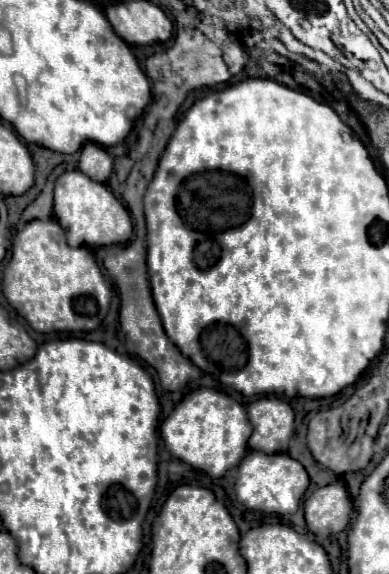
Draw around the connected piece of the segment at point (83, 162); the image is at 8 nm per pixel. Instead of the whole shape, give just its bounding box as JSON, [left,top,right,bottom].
[78,144,112,182]

